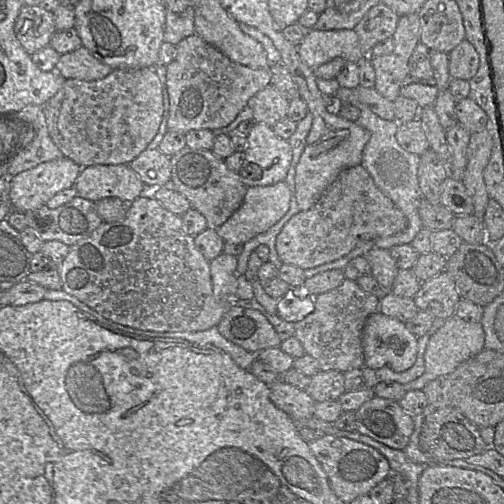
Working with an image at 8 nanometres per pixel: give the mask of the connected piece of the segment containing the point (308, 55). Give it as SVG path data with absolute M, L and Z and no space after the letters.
M310 30L297 48L303 62L312 69L335 58L359 63L367 57L361 49L358 35L353 30Z

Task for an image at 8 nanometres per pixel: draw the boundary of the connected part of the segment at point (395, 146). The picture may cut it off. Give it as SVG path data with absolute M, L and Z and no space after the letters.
M363 105L358 107L360 116L358 120L351 122L364 127L370 133L369 141L363 149L360 165L367 170L379 189L393 201L407 219L407 227L403 231L374 239L373 247L389 250L396 245L411 244L416 234L422 229L419 206L424 197L418 182L420 155L405 150L398 143L396 138L398 121L382 119Z

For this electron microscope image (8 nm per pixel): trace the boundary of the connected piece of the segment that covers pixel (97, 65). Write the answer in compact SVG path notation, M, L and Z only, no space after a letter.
M81 46L69 53L61 54L55 71L64 79L95 81L106 77L112 68L95 58Z

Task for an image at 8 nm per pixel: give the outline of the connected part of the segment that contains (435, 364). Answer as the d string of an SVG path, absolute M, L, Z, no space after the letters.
M453 315L430 337L424 352L425 371L433 376L446 376L483 349L484 332L480 323L464 321Z

